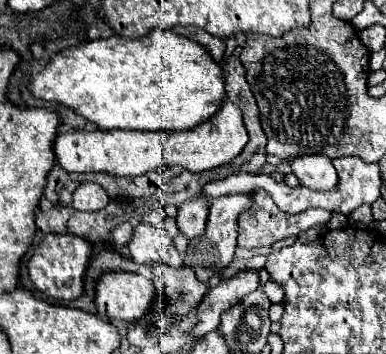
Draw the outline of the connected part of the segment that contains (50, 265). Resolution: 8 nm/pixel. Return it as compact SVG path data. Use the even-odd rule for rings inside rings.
M47 234L27 262L29 280L35 288L57 300L75 300L83 294L83 276L91 264L95 248L89 240L73 234Z

